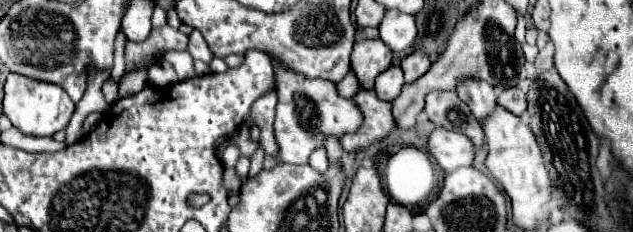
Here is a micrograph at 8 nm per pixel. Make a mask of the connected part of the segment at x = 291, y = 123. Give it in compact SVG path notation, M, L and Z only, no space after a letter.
M270 56L274 74L276 74L276 120L274 120L274 136L278 140L278 156L276 162L282 164L304 164L310 152L324 144L326 134L342 136L344 132L354 132L362 124L362 114L352 100L342 98L336 92L336 86L326 80L310 80L300 76L292 68L282 68L274 56Z

